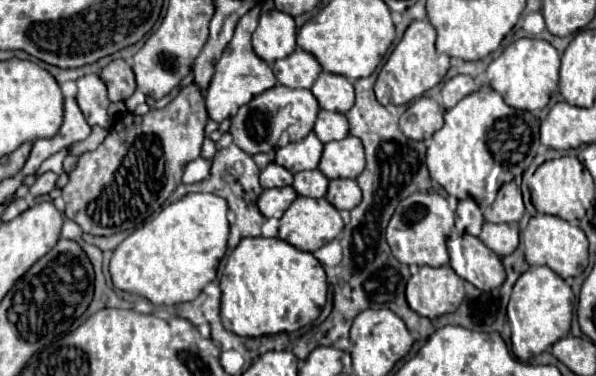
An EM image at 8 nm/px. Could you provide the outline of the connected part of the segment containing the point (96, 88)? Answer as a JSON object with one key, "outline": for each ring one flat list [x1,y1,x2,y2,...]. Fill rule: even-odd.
{"outline":[[84,75,78,81,78,95,76,101,90,125,100,125,104,129,112,127,112,119,108,117,108,97,106,85,98,75]]}

